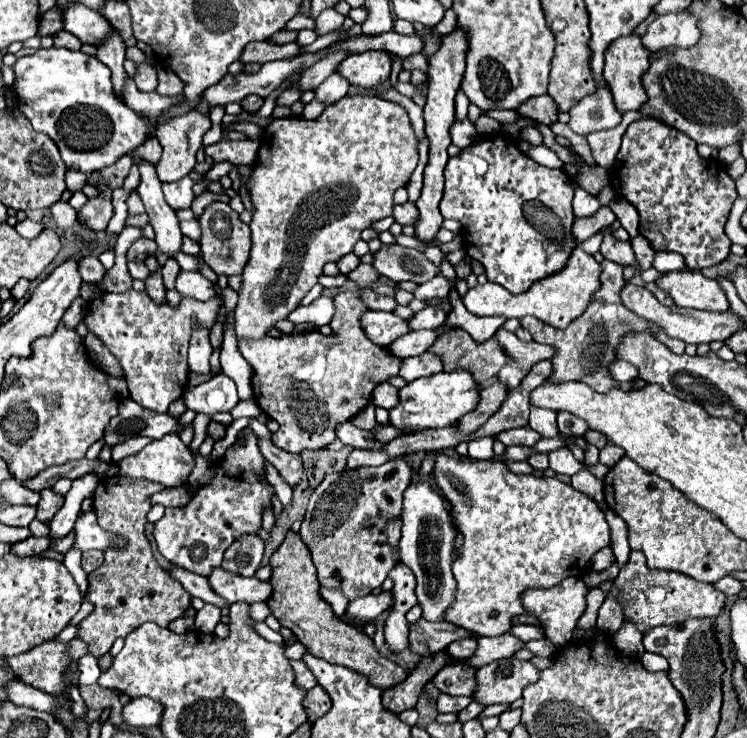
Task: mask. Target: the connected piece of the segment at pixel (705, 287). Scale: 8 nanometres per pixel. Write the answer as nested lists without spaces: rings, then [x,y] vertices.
[[[668,272],[656,284],[666,290],[674,304],[680,308],[696,308],[710,312],[724,312],[730,308],[722,286],[716,280],[702,276],[700,272]]]

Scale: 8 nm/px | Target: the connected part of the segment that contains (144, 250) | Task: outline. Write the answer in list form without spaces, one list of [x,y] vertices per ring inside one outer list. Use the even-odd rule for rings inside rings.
[[[142,238],[142,240],[136,240],[130,246],[128,260],[146,260],[152,254],[156,254],[156,242],[154,240],[148,240],[148,238]]]

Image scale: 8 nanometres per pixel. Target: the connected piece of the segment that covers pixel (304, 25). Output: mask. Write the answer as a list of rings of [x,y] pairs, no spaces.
[[[296,14],[284,27],[285,30],[290,31],[300,31],[303,29],[311,29],[315,28],[315,20],[306,16],[302,16],[300,14]]]

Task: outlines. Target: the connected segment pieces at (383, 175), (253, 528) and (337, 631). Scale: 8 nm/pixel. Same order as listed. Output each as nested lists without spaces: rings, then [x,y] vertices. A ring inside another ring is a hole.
[[[370,94],[344,96],[316,120],[288,116],[272,120],[264,128],[258,160],[246,182],[254,206],[250,220],[252,252],[242,272],[242,290],[234,310],[236,336],[264,338],[274,322],[284,320],[318,282],[324,264],[338,262],[352,252],[364,228],[384,216],[392,216],[394,192],[408,184],[418,164],[416,146],[418,140],[406,110]]]
[[[246,428],[246,436],[242,442],[236,442],[230,446],[220,462],[214,464],[214,478],[208,486],[202,486],[196,490],[194,498],[182,506],[182,508],[166,508],[164,518],[156,522],[154,528],[154,538],[158,544],[160,554],[174,566],[184,568],[188,572],[200,574],[200,576],[210,576],[212,568],[218,568],[224,556],[224,550],[242,534],[256,534],[258,528],[262,526],[262,510],[264,506],[270,504],[274,488],[268,482],[262,482],[260,476],[264,474],[264,456],[258,450],[256,436],[250,428]]]
[[[290,530],[286,534],[280,548],[270,556],[270,566],[272,566],[270,582],[274,586],[274,594],[268,600],[268,606],[270,606],[272,614],[276,616],[276,620],[282,626],[286,626],[288,630],[292,630],[294,636],[298,638],[298,642],[302,642],[308,652],[312,652],[332,664],[342,664],[342,666],[348,666],[348,668],[368,676],[368,680],[372,684],[380,686],[382,690],[392,688],[394,684],[400,684],[406,680],[408,672],[402,666],[398,666],[390,658],[382,656],[376,650],[374,640],[368,638],[360,628],[344,624],[340,618],[336,618],[330,604],[320,598],[320,594],[318,594],[320,582],[318,582],[316,568],[312,564],[308,546],[302,542],[302,538],[294,530]]]

